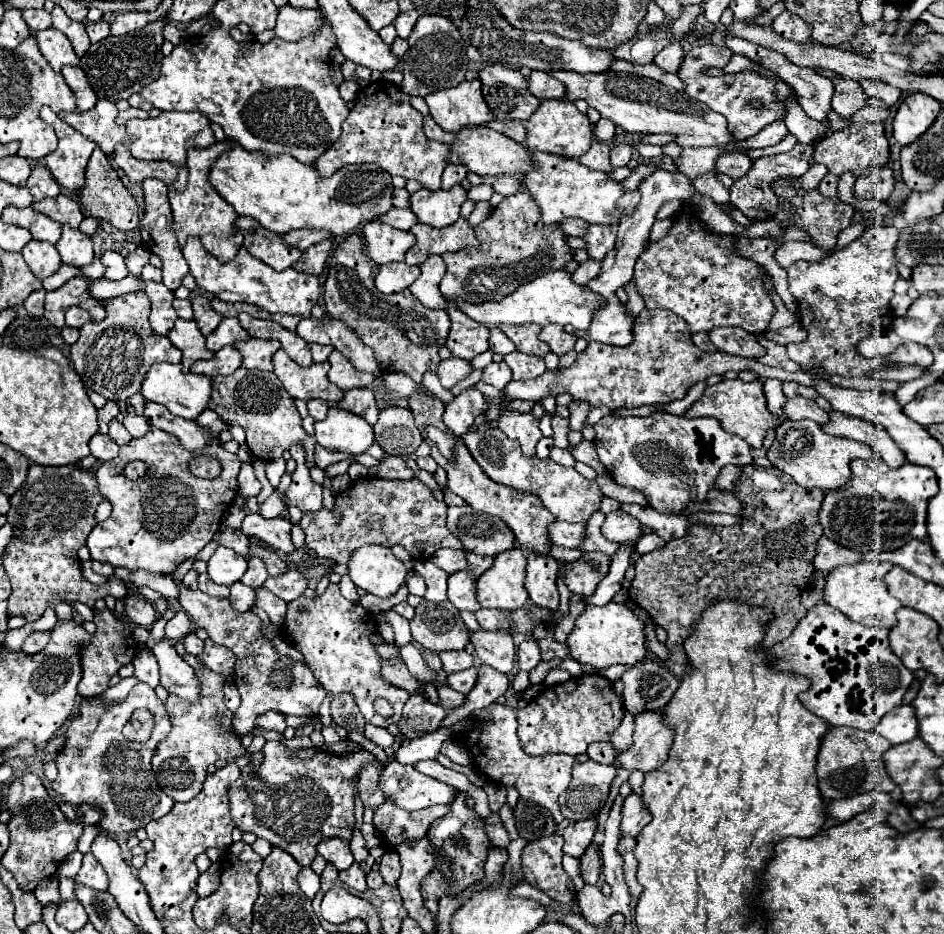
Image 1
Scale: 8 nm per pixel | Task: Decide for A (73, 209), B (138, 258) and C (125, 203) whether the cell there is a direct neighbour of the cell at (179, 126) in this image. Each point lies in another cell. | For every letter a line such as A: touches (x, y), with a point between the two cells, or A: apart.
A: apart
B: apart
C: apart

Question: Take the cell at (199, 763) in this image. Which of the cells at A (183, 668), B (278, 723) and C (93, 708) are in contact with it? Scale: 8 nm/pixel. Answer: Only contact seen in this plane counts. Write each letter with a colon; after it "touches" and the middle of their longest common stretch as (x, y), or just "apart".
A: touches (196, 677)
B: apart
C: touches (153, 753)

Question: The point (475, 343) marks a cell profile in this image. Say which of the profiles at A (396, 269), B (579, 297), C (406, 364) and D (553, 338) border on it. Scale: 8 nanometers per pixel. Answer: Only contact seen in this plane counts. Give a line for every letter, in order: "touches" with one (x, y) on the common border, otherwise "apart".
A: apart
B: touches (469, 317)
C: touches (446, 336)
D: apart

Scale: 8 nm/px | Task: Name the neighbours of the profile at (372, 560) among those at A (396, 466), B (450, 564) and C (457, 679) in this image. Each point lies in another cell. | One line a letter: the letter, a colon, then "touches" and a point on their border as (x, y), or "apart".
A: apart
B: apart
C: apart

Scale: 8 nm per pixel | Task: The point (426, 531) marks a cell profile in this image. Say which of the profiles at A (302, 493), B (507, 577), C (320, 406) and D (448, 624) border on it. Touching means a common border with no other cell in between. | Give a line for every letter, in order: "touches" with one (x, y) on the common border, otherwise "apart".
A: touches (313, 512)
B: apart
C: apart
D: apart

